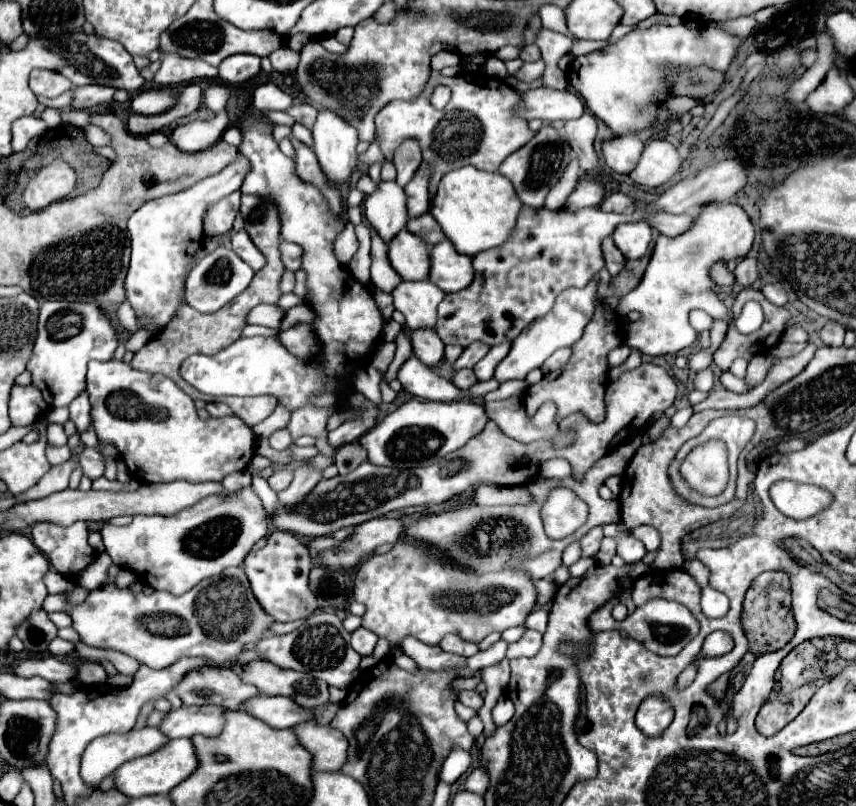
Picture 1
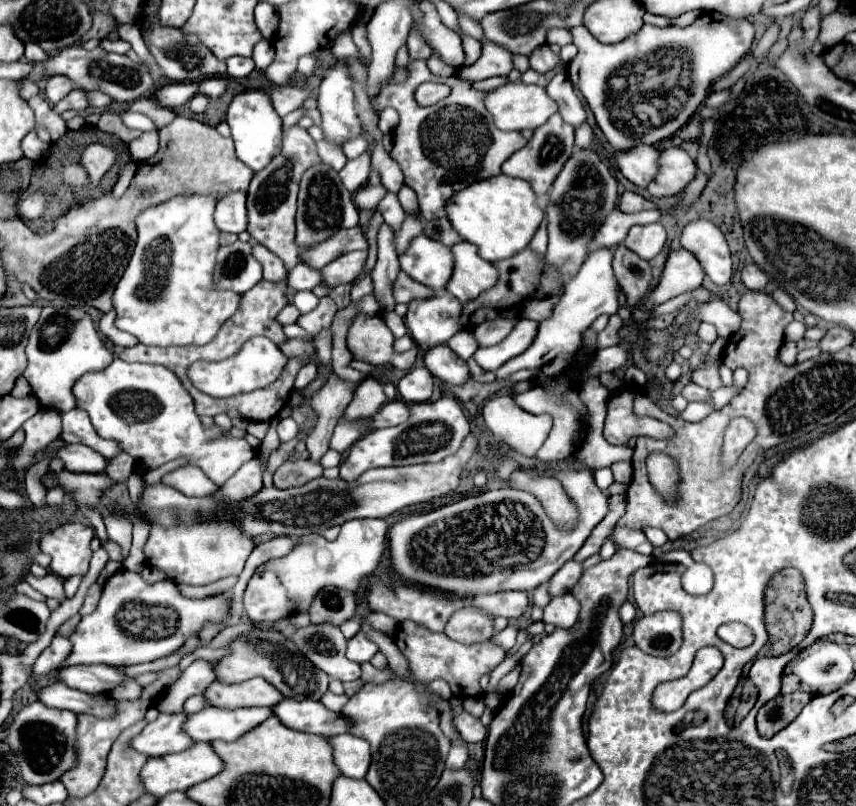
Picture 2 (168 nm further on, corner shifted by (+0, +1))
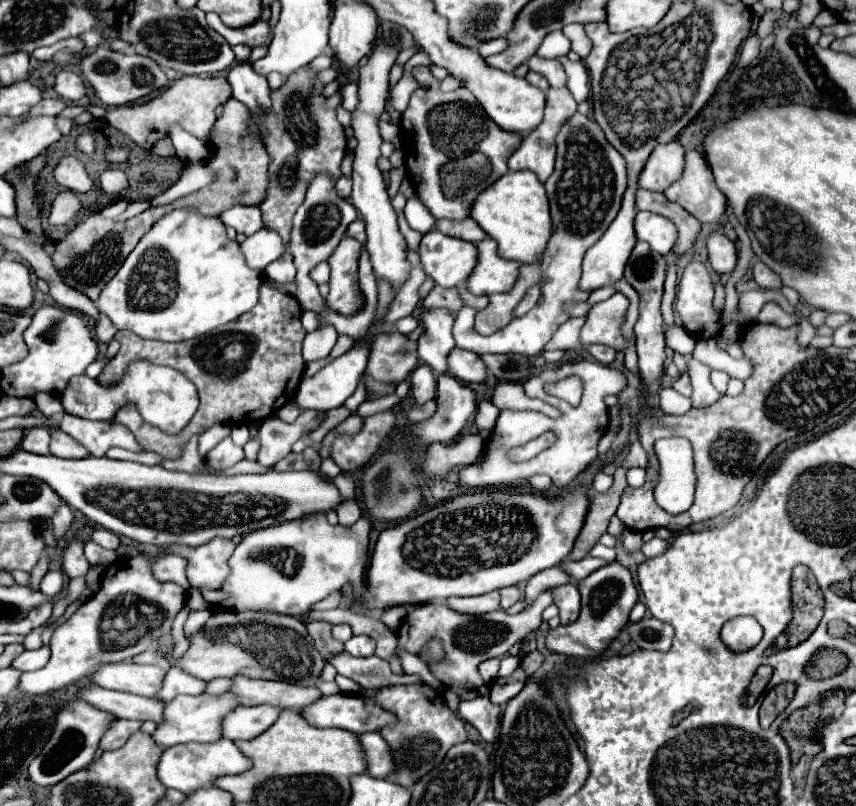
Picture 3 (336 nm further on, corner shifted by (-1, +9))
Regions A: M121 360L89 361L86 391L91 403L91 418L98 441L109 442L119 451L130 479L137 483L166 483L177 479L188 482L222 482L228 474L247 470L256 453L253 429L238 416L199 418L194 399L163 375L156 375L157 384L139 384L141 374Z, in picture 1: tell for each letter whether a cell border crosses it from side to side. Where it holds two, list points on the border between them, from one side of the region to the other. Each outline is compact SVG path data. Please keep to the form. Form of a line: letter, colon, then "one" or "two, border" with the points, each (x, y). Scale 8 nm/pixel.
A: one

